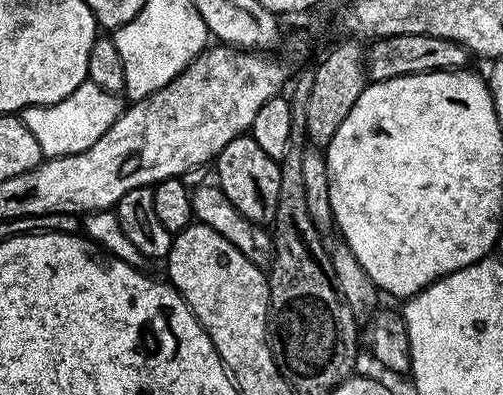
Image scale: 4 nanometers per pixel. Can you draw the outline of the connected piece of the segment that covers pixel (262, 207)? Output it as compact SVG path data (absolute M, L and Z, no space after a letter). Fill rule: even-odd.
M244 134L233 138L221 150L213 161L213 169L219 175L217 187L233 202L233 206L245 218L249 218L255 224L264 226L270 225L277 211L277 194L280 189L281 178L284 173L281 171L280 161L269 158L261 146L250 134Z

